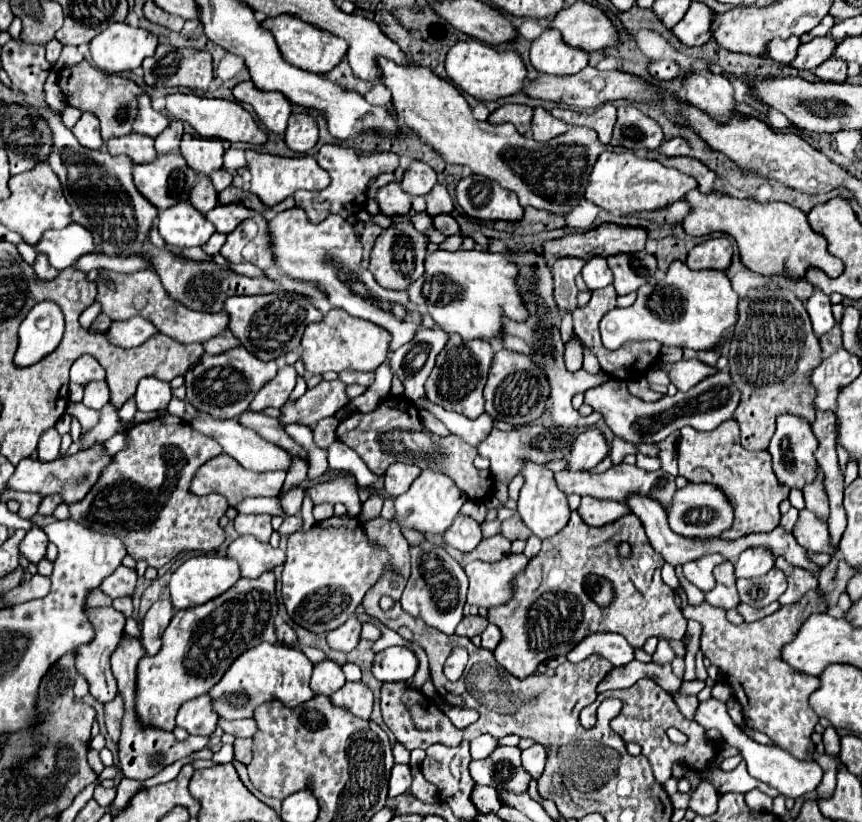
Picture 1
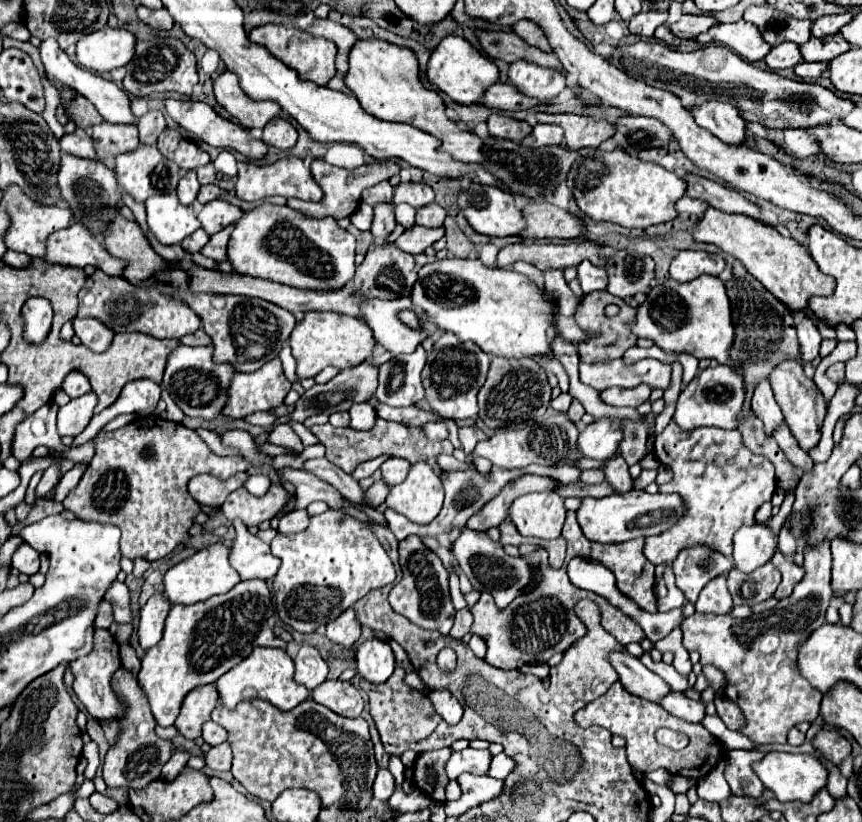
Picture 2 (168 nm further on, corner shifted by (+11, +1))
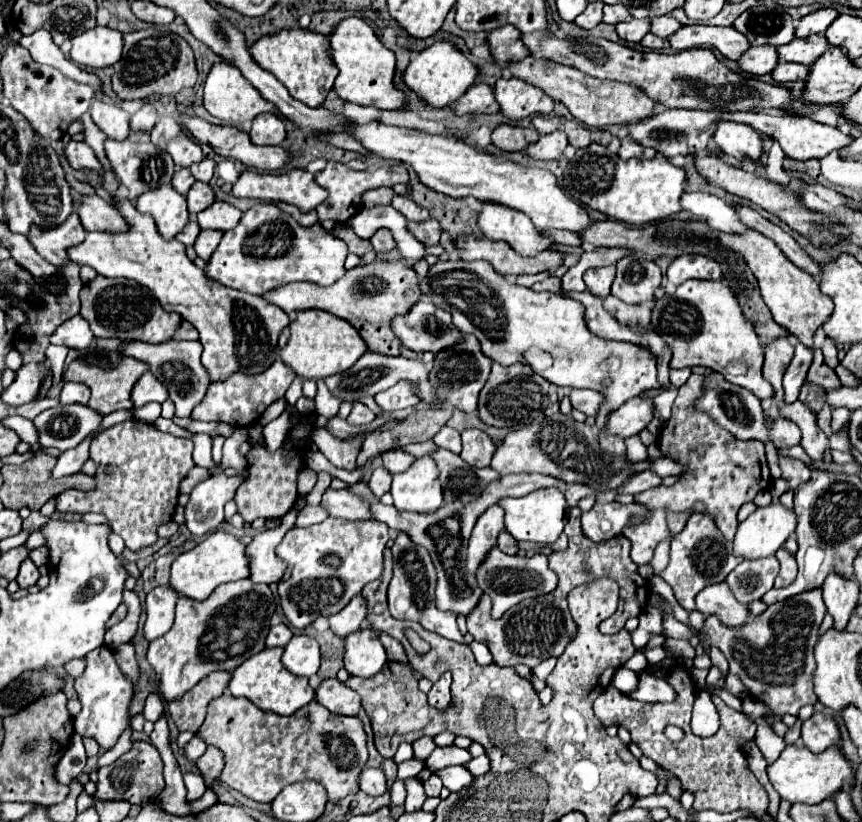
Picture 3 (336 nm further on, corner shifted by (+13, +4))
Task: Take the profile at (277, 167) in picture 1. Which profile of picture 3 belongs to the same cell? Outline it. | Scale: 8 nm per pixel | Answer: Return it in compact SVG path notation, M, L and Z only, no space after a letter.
M291 168L289 172L267 172L267 174L261 174L261 172L255 172L255 170L245 170L245 172L241 172L239 180L233 184L233 196L255 198L255 200L261 200L261 202L283 200L283 202L295 204L303 212L307 212L307 210L313 210L317 204L321 204L327 198L327 192L325 192L325 188L321 188L315 182L315 178L309 170Z

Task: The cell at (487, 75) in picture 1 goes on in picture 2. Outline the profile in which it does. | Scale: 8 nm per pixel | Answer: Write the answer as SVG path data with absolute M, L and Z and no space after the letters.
M445 37L437 49L431 53L427 63L427 81L435 85L441 93L449 95L451 101L459 105L473 105L479 101L483 91L499 81L499 69L487 57L483 57L469 41L463 37Z

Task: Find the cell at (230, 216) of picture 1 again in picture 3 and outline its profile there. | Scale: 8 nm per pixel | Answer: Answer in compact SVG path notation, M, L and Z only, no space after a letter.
M215 200L209 208L205 208L203 212L197 214L197 222L203 230L211 228L211 230L231 230L235 228L235 224L241 220L241 210L227 204L227 202L221 202L221 200Z

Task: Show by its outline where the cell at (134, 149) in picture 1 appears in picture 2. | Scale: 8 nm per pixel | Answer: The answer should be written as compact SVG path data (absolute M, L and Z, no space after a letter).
M103 121L93 127L93 141L99 157L117 157L139 145L137 125L113 125Z

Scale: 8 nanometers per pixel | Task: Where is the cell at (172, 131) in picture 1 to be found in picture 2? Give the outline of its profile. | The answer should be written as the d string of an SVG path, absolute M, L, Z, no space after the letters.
M149 111L149 113L145 113L139 119L137 127L139 127L139 141L145 143L145 145L153 145L157 141L159 133L167 129L165 117L163 117L161 111Z

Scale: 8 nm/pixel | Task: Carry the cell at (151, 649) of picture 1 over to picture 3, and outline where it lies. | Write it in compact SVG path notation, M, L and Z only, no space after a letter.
M169 584L157 586L147 594L145 600L147 620L143 626L143 634L149 642L163 636L171 628L175 616L175 602L177 602L177 592Z

